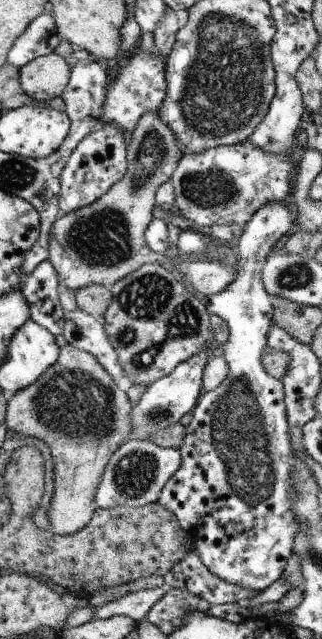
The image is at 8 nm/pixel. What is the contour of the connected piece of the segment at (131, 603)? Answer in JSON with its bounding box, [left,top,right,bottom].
[93,584,170,622]

